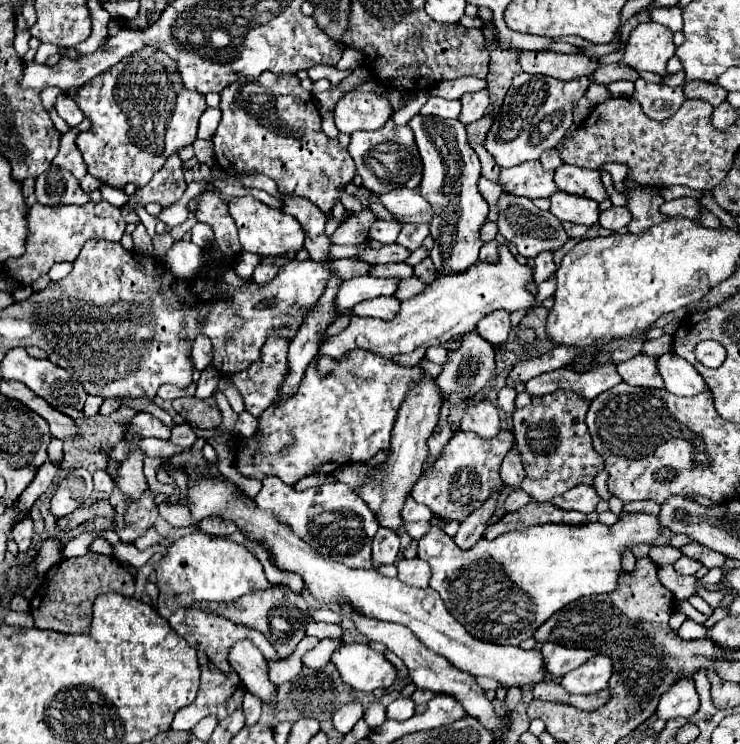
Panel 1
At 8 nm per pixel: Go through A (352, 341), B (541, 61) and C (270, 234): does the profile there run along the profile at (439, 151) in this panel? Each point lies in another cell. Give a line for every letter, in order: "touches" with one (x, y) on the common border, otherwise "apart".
A: touches (466, 268)
B: apart
C: apart

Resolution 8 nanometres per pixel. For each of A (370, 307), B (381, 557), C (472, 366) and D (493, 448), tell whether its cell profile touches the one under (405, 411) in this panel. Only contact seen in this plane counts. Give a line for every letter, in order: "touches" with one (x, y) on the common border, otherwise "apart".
A: apart
B: touches (389, 529)
C: touches (439, 389)
D: touches (416, 481)

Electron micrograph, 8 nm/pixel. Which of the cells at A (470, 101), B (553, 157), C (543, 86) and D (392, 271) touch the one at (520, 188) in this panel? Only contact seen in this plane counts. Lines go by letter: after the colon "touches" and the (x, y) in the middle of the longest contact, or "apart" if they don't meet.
A: apart
B: touches (543, 166)
C: touches (519, 164)
D: apart

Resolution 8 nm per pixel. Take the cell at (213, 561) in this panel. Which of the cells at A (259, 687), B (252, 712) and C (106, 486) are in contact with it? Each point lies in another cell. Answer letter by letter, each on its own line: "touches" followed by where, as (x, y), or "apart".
A: touches (234, 667)
B: touches (242, 699)
C: apart

